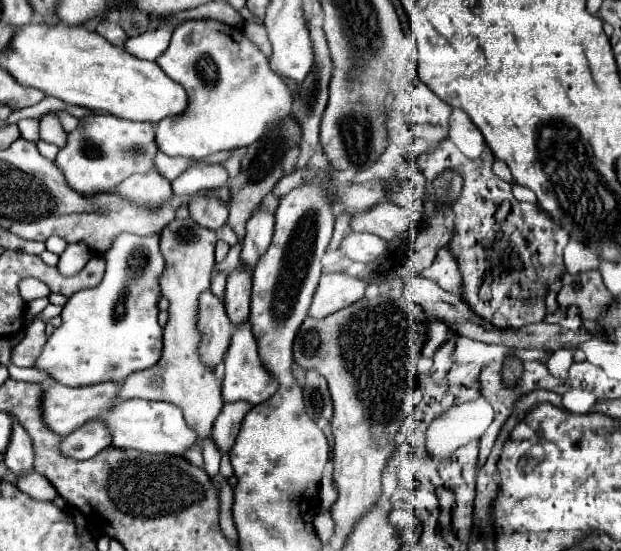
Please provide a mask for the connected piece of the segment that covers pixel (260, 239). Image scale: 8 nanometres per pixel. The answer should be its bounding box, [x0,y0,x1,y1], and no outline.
[242,209,274,271]

